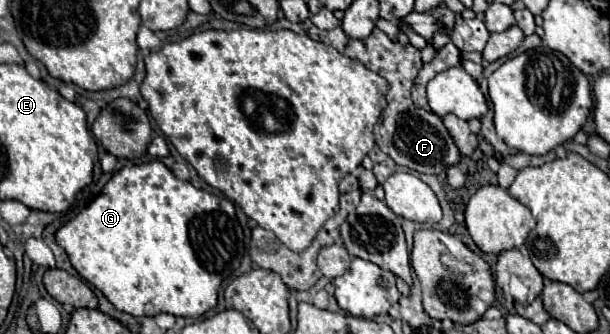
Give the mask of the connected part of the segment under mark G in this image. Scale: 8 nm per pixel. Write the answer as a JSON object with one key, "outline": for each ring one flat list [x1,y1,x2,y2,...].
{"outline":[[150,161,144,165,132,165,132,167,124,167,120,171,116,171,112,175,112,179,104,185,102,193,86,207,82,209,76,219,68,221,66,225,62,225,56,231,56,243,68,253,68,259,72,263,72,267,80,273,82,279,86,279,90,285,94,285,96,289,100,289,104,293,104,297,118,309,124,313,130,313,134,317,155,316,159,313,170,313,174,317,200,317,206,311,216,307,216,299,218,299,218,287,222,285,222,279,228,277,234,269,240,267,240,259,244,255,244,235,242,235,242,227,236,219,236,211,232,201,218,197,214,193,208,193,204,189,197,189,188,183,188,181,180,181,172,175,172,171,162,163,162,161]]}

